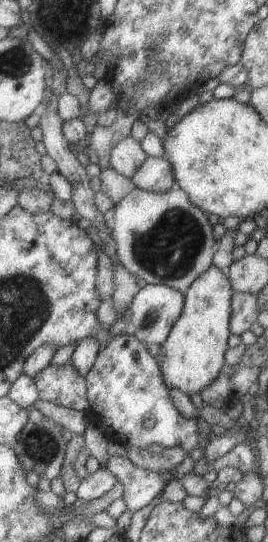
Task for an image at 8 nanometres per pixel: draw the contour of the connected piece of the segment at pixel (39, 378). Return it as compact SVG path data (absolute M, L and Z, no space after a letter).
M66 362L64 366L50 364L36 372L33 380L40 401L54 402L79 412L88 411L85 380L74 372L72 362Z

